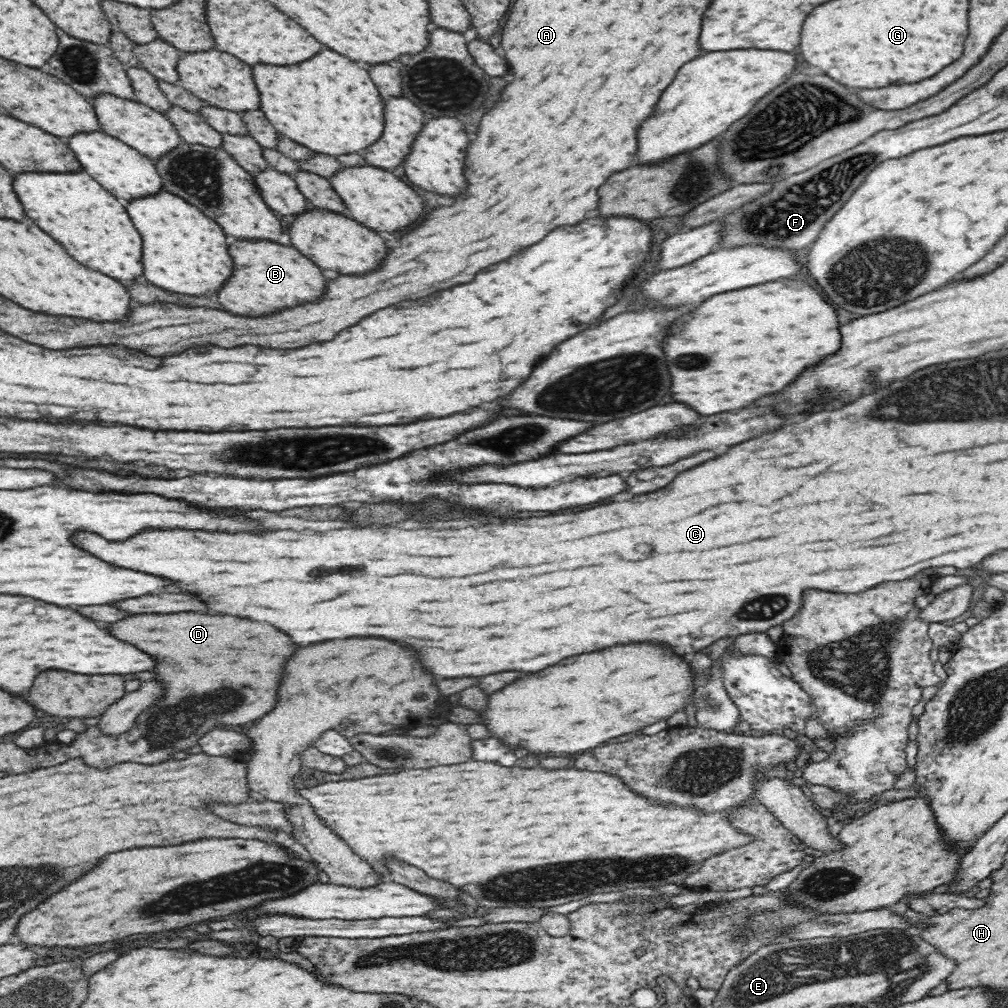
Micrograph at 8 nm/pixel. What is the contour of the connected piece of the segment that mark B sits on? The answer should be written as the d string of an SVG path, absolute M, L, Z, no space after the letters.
M236 238L229 244L232 257L230 278L214 292L224 310L242 316L262 316L280 308L314 302L324 292L326 280L320 267L298 249L272 240L243 240Z

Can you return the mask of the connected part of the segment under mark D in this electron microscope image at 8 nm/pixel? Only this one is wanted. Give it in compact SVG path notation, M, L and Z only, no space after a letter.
M198 612L138 614L132 618L124 618L122 622L114 622L112 634L118 640L130 642L146 654L152 654L158 660L156 680L166 686L166 698L162 698L152 710L146 710L142 716L138 716L134 728L122 734L106 734L98 725L87 726L86 730L75 732L72 742L64 744L64 760L80 756L88 766L94 768L108 768L120 762L164 762L172 758L170 754L194 746L196 740L214 726L238 726L264 716L276 706L284 664L296 650L296 644L290 640L290 636L274 630L274 626L270 626L268 622L254 622L234 616L210 616Z

